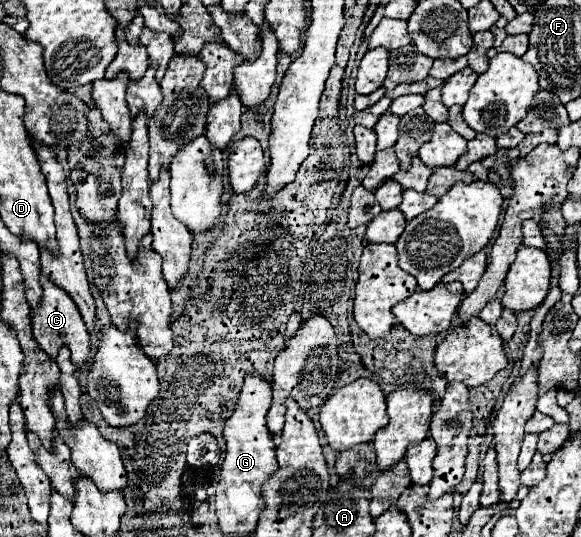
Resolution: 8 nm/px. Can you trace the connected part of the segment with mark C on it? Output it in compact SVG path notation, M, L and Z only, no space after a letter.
M41 274L39 282L43 288L43 296L41 296L41 304L33 310L33 336L35 336L35 340L51 358L55 358L59 348L63 344L67 344L71 350L73 364L83 366L87 356L89 356L89 332L85 328L85 322L79 314L77 304L69 298L69 294L63 288L55 286L45 274Z

